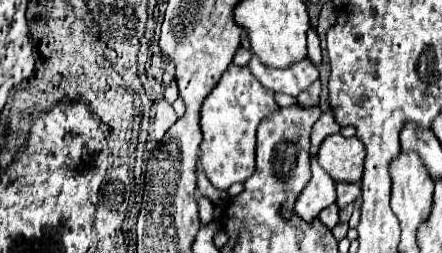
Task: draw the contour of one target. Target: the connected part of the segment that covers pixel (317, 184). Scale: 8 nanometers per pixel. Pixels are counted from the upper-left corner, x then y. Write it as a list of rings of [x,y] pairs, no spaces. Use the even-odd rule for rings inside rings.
[[[316,158],[310,160],[310,170],[312,170],[312,178],[296,200],[298,214],[308,222],[314,220],[320,214],[320,210],[324,210],[326,206],[336,202],[336,184],[322,170],[322,166],[318,164]]]

